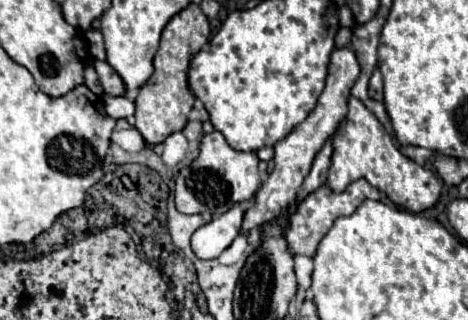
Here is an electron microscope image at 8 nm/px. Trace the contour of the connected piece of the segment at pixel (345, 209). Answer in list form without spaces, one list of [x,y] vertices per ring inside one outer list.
[[[364,178],[352,182],[342,194],[334,194],[328,186],[320,186],[318,190],[314,190],[312,194],[308,194],[304,200],[300,200],[300,204],[296,206],[296,210],[288,216],[288,226],[286,226],[284,234],[286,234],[286,242],[288,242],[290,250],[294,254],[314,256],[316,248],[318,248],[318,244],[322,240],[322,236],[330,230],[332,222],[338,216],[350,216],[362,204],[362,200],[378,200],[378,198],[380,198],[378,188],[374,188],[372,184],[368,184],[368,180],[364,180]]]

